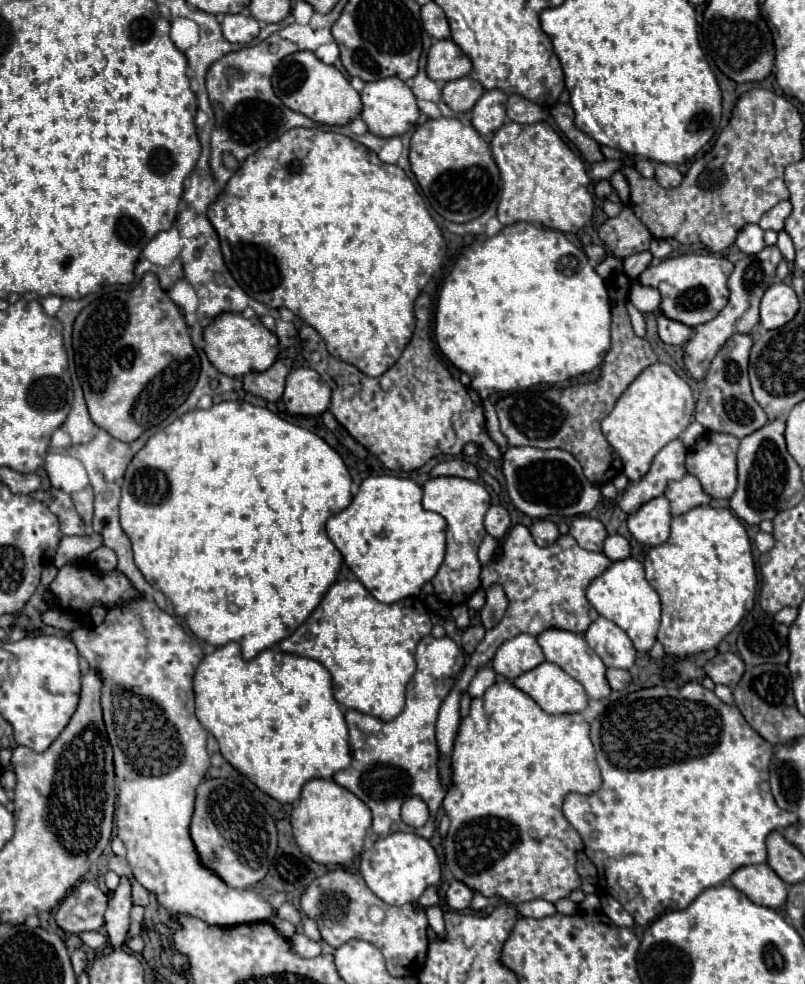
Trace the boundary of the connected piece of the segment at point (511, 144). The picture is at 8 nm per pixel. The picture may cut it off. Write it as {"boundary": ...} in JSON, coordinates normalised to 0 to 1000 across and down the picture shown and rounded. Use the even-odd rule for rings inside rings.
{"boundary":[[[627,124],[610,142],[610,154],[625,185],[617,209],[622,228],[660,226],[714,238],[734,224],[739,211],[737,199],[732,197],[734,183],[724,165],[689,132],[677,126],[645,128],[640,124]]]}

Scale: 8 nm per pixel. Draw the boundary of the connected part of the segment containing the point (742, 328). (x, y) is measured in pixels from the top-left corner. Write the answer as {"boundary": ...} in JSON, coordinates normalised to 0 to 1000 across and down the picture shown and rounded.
{"boundary":[[[950,250],[943,258],[923,260],[913,266],[913,272],[903,285],[903,293],[908,297],[903,311],[881,327],[868,329],[861,333],[861,341],[848,350],[848,368],[853,378],[863,388],[871,388],[878,382],[883,366],[891,362],[891,358],[901,352],[901,348],[913,339],[928,339],[935,341],[943,335],[943,305],[953,291],[960,289],[965,268],[970,264],[970,256],[963,250]]]}

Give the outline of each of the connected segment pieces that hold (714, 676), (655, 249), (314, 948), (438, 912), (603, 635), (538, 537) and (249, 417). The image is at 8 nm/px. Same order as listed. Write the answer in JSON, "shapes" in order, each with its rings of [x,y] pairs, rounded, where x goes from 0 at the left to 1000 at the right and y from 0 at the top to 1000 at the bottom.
{"shapes":[[[[901,663],[901,665],[891,665],[886,671],[881,671],[873,677],[876,685],[888,693],[888,695],[901,695],[906,699],[913,697],[913,693],[918,693],[925,675],[916,665]]],[[[811,244],[809,246],[809,258],[816,262],[829,262],[834,256],[834,250],[826,244]]],[[[369,947],[361,953],[361,967],[374,974],[391,974],[399,970],[399,957],[389,957],[381,951],[376,951],[374,947]]],[[[535,921],[530,923],[530,933],[533,933],[533,941],[540,945],[540,949],[545,953],[550,953],[553,949],[553,939],[550,939],[550,925],[548,921]]],[[[744,626],[727,642],[729,654],[742,663],[754,679],[781,681],[789,675],[789,659],[781,646],[759,630]]],[[[667,528],[657,535],[657,539],[670,555],[682,555],[694,547],[694,539],[684,528]]],[[[282,407],[275,411],[265,411],[260,417],[230,419],[207,435],[202,435],[200,439],[190,441],[183,447],[183,451],[165,463],[153,484],[148,520],[150,520],[150,537],[163,549],[170,577],[193,600],[200,600],[212,610],[217,626],[225,628],[245,648],[265,657],[297,652],[302,669],[312,671],[329,659],[361,646],[371,636],[371,632],[376,632],[386,624],[386,620],[399,612],[401,604],[416,591],[426,567],[424,561],[416,557],[416,553],[409,549],[404,541],[404,530],[416,520],[431,516],[434,510],[436,510],[436,484],[431,480],[431,474],[401,445],[379,435],[359,431],[357,427],[347,425],[332,415],[314,413],[309,409]]]]}

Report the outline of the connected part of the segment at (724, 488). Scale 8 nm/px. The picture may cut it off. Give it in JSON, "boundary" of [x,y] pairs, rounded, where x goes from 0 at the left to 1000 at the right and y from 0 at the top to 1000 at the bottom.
{"boundary":[[[878,439],[861,455],[856,455],[853,480],[861,482],[871,490],[873,498],[883,506],[908,506],[908,502],[913,500],[913,494],[916,494],[916,474],[913,474],[916,453],[918,453],[918,445],[913,445],[908,441]]]}

